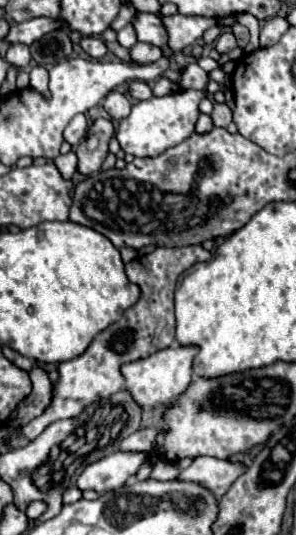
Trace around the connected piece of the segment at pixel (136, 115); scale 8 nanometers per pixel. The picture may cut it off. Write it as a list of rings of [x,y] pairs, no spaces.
[[[175,91],[163,97],[151,97],[147,101],[139,101],[131,107],[131,113],[123,117],[117,125],[115,137],[125,153],[133,157],[157,157],[165,149],[179,145],[193,131],[199,117],[199,101],[203,99],[203,91]]]

